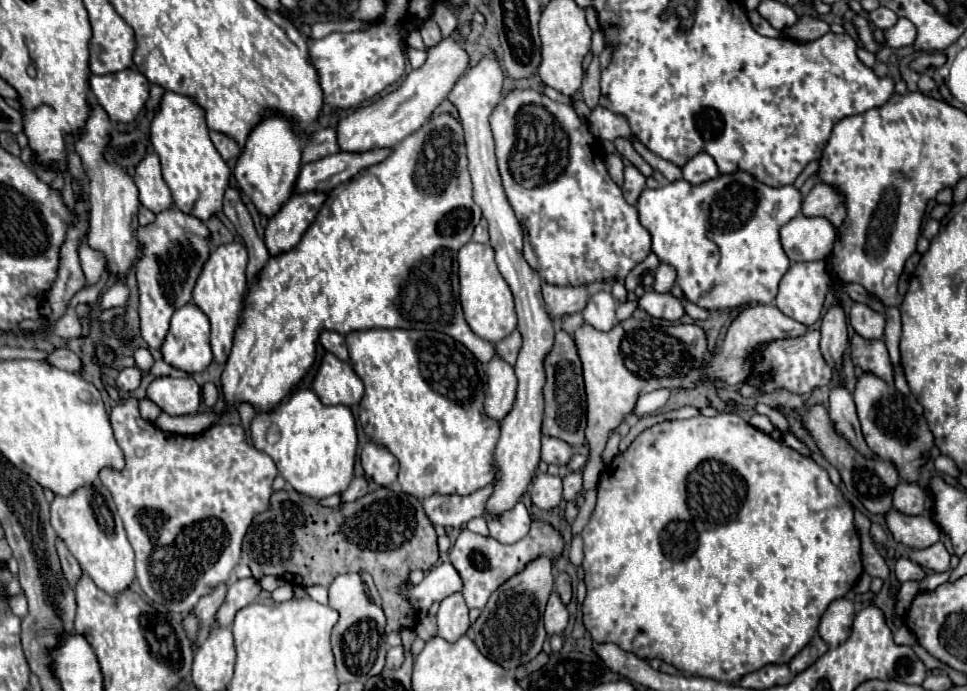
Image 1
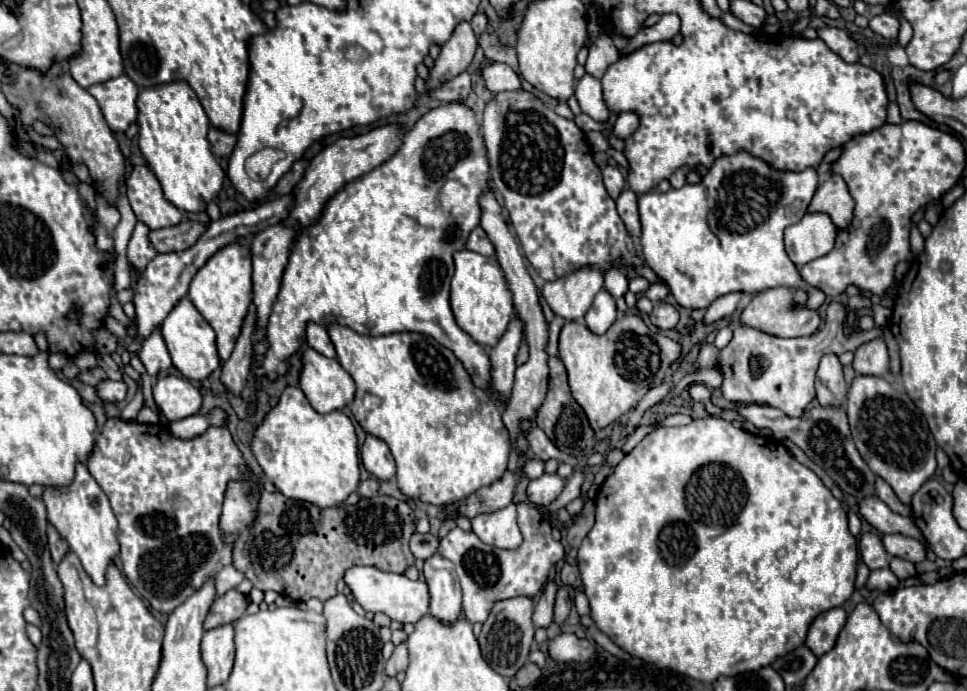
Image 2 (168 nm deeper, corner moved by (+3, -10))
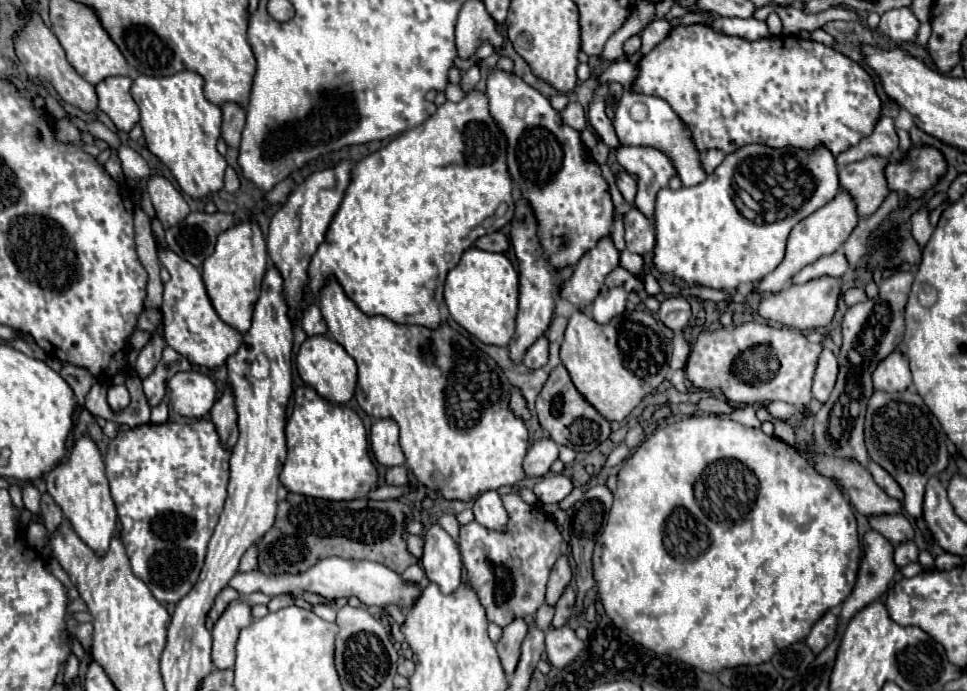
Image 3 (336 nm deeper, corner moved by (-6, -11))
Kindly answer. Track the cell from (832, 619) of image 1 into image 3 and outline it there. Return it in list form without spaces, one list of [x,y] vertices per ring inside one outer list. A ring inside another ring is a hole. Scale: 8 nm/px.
[[[827,612],[811,628],[811,632],[809,632],[809,636],[807,636],[805,642],[817,654],[817,652],[821,652],[821,648],[825,648],[825,644],[829,644],[829,640],[833,640],[835,632],[837,632],[837,616],[831,614],[831,612]]]

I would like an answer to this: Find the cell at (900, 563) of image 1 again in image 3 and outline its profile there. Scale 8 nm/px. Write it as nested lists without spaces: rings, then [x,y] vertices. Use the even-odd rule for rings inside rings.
[[[905,540],[901,544],[895,546],[895,564],[897,566],[905,566],[905,564],[911,564],[911,562],[917,562],[917,546],[913,540]]]

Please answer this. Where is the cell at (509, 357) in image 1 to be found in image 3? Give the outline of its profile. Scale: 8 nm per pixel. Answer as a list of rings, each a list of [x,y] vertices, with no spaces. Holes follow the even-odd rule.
[[[541,336],[527,348],[523,356],[523,364],[527,368],[541,368],[547,364],[547,360],[549,360],[549,340]]]

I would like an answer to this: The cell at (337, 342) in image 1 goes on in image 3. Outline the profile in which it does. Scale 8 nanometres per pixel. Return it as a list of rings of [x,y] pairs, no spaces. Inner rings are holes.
[[[311,304],[303,310],[303,318],[301,318],[301,326],[307,332],[307,336],[317,336],[317,334],[327,334],[327,324],[321,316],[321,310]]]

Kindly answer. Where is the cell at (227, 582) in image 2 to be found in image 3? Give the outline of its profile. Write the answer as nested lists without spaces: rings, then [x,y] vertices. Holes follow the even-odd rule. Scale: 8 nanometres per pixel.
[[[253,544],[253,546],[245,552],[245,556],[241,558],[239,572],[249,572],[249,570],[253,570],[253,568],[257,568],[257,544]]]

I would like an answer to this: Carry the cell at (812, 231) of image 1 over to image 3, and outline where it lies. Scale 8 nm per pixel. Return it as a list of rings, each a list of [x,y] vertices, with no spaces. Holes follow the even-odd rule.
[[[841,188],[831,202],[827,202],[823,208],[819,208],[817,212],[813,212],[811,216],[807,216],[805,220],[801,220],[791,230],[791,236],[787,240],[787,254],[785,254],[783,262],[761,280],[759,290],[763,290],[763,292],[775,292],[785,282],[789,282],[789,278],[793,274],[797,274],[803,266],[813,264],[821,256],[827,256],[827,254],[833,254],[835,250],[839,250],[843,246],[843,242],[849,238],[849,234],[853,232],[853,228],[857,226],[857,222],[859,222],[859,216],[857,216],[855,200],[853,200],[853,196],[845,188]]]

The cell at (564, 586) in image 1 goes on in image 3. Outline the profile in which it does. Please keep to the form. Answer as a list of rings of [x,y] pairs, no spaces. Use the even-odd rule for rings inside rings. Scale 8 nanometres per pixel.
[[[567,586],[565,592],[561,594],[561,598],[555,604],[555,616],[553,616],[551,626],[555,626],[555,628],[563,626],[571,618],[571,614],[573,614],[573,604],[575,604],[575,592]]]

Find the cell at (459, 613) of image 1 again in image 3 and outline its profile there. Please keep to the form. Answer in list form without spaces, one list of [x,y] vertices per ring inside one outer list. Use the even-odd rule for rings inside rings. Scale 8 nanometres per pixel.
[[[433,524],[423,534],[423,556],[421,564],[431,582],[439,584],[439,588],[449,594],[455,592],[461,584],[463,562],[453,538],[439,526]]]

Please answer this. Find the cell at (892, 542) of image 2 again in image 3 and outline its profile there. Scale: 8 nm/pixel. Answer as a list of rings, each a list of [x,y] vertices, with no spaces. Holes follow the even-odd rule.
[[[881,514],[881,516],[869,516],[869,524],[873,530],[883,534],[889,542],[899,544],[901,540],[913,538],[913,526],[909,524],[907,516],[899,514]]]

